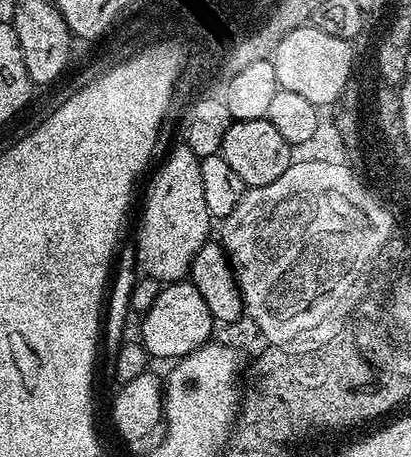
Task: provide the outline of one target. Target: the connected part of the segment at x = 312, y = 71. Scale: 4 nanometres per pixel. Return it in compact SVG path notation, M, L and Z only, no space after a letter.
M306 24L287 32L283 40L271 55L275 68L275 80L280 89L287 92L296 92L311 104L318 106L333 106L349 77L353 76L355 61L350 43L339 40L339 36L330 36L327 32L319 32L319 28Z

